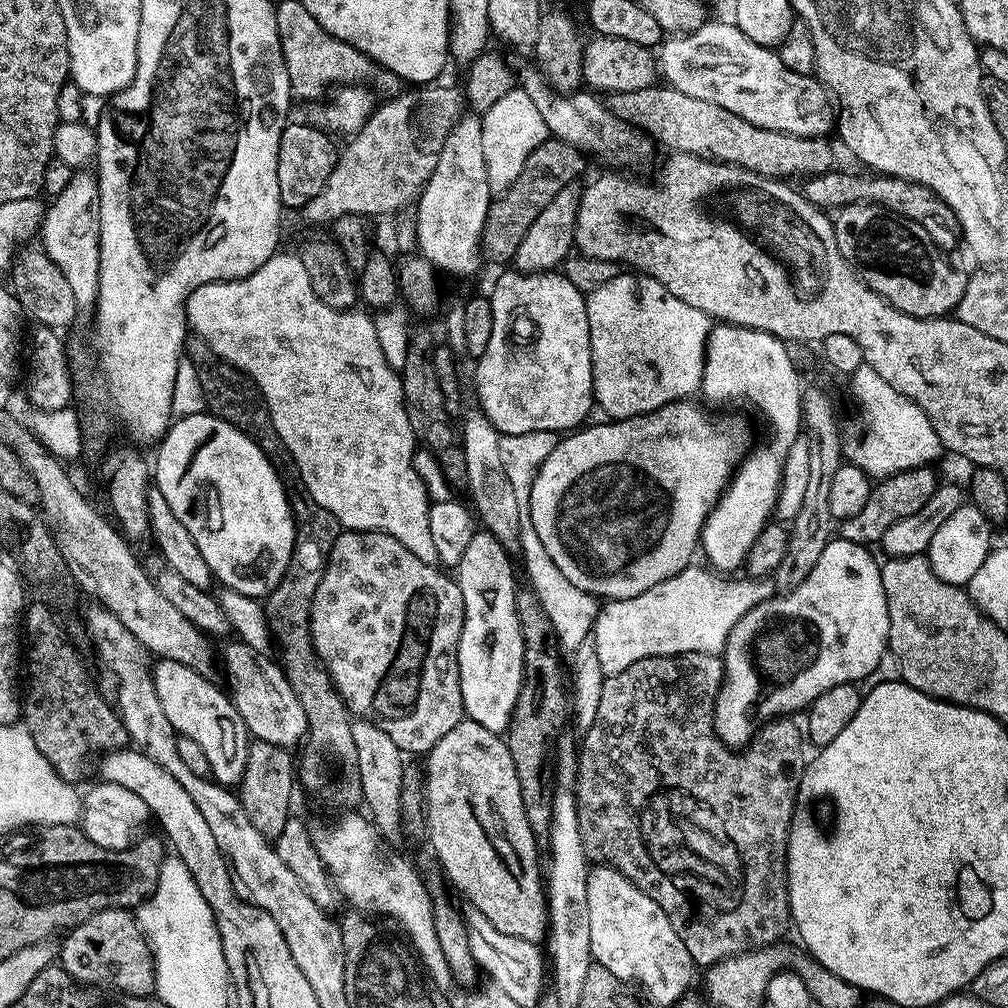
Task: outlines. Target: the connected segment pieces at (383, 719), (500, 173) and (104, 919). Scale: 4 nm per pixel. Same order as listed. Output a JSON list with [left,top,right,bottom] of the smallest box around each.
[[309,530,465,754],[482,86,550,194],[58,909,155,996]]

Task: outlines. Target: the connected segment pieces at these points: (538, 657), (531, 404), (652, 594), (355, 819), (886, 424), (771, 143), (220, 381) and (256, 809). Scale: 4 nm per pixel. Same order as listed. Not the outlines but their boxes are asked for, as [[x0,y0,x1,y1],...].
[[504,588,568,836],[475,270,594,436],[590,565,778,677],[314,814,454,990],[846,363,942,478],[606,86,833,178],[186,334,293,469],[238,739,294,842]]

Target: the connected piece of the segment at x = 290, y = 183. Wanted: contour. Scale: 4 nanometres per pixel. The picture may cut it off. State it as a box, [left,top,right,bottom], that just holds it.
[278,122,338,210]

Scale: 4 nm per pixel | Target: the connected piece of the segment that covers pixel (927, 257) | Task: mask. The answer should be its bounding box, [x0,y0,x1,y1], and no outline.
[834,204,965,320]

